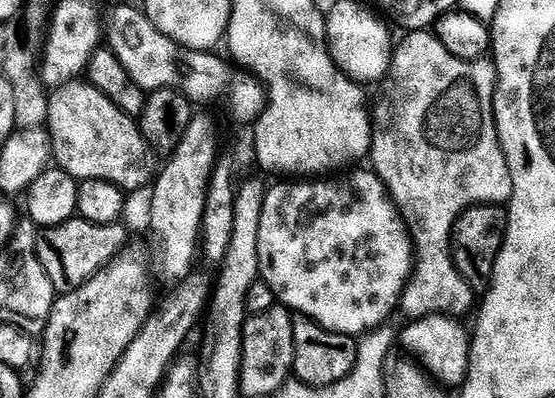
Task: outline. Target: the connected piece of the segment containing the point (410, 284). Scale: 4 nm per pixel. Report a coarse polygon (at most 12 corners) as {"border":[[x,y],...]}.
{"border":[[393,50],[369,164],[409,230],[407,318],[476,301],[457,219],[509,202],[490,59]]}

